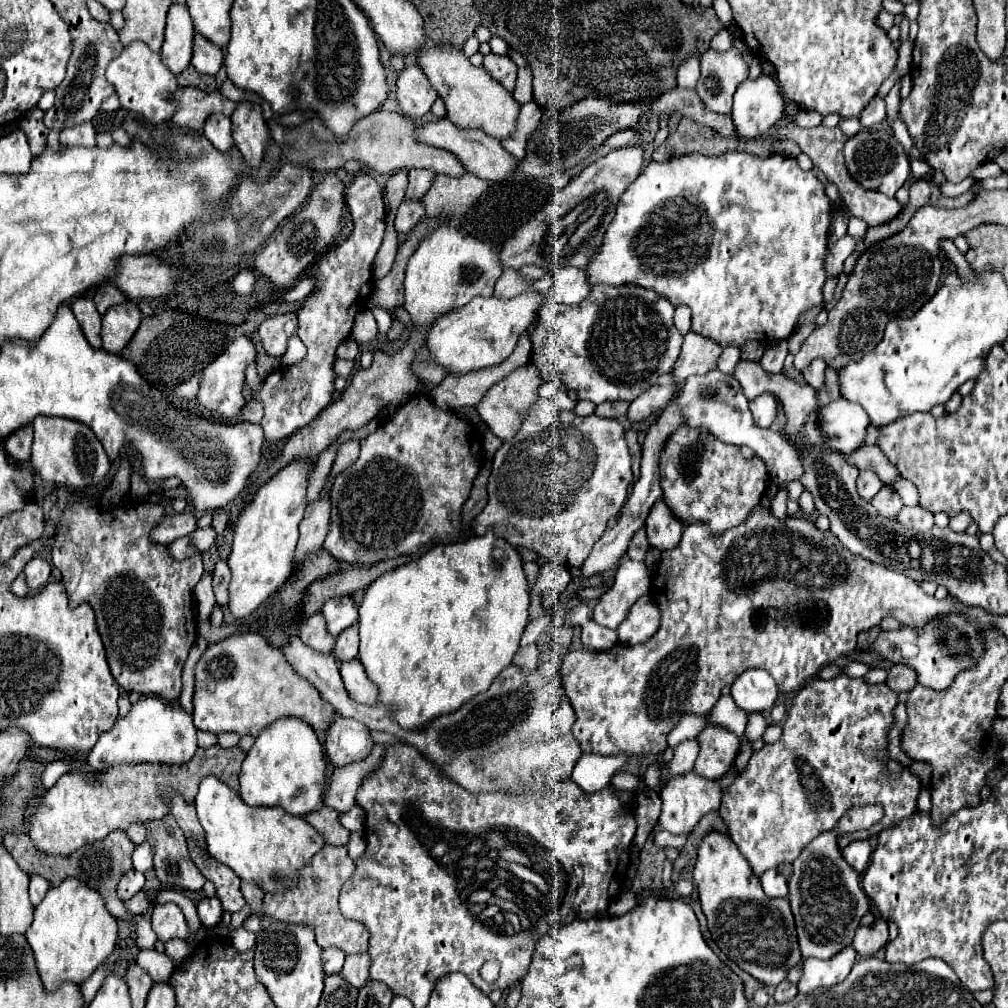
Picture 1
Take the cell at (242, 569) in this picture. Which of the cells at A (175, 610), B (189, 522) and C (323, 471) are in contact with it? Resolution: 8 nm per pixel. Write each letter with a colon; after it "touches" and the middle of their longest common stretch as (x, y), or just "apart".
A: apart
B: apart
C: touches (307, 483)

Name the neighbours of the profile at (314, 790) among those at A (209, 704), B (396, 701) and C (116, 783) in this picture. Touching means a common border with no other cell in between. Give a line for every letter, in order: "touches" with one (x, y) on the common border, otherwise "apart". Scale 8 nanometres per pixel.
A: touches (297, 718)
B: apart
C: touches (239, 771)

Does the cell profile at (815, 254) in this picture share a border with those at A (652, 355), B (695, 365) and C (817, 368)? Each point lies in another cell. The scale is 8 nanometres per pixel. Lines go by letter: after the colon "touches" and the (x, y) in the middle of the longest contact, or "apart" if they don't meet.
A: touches (639, 286)
B: touches (707, 336)
C: apart

